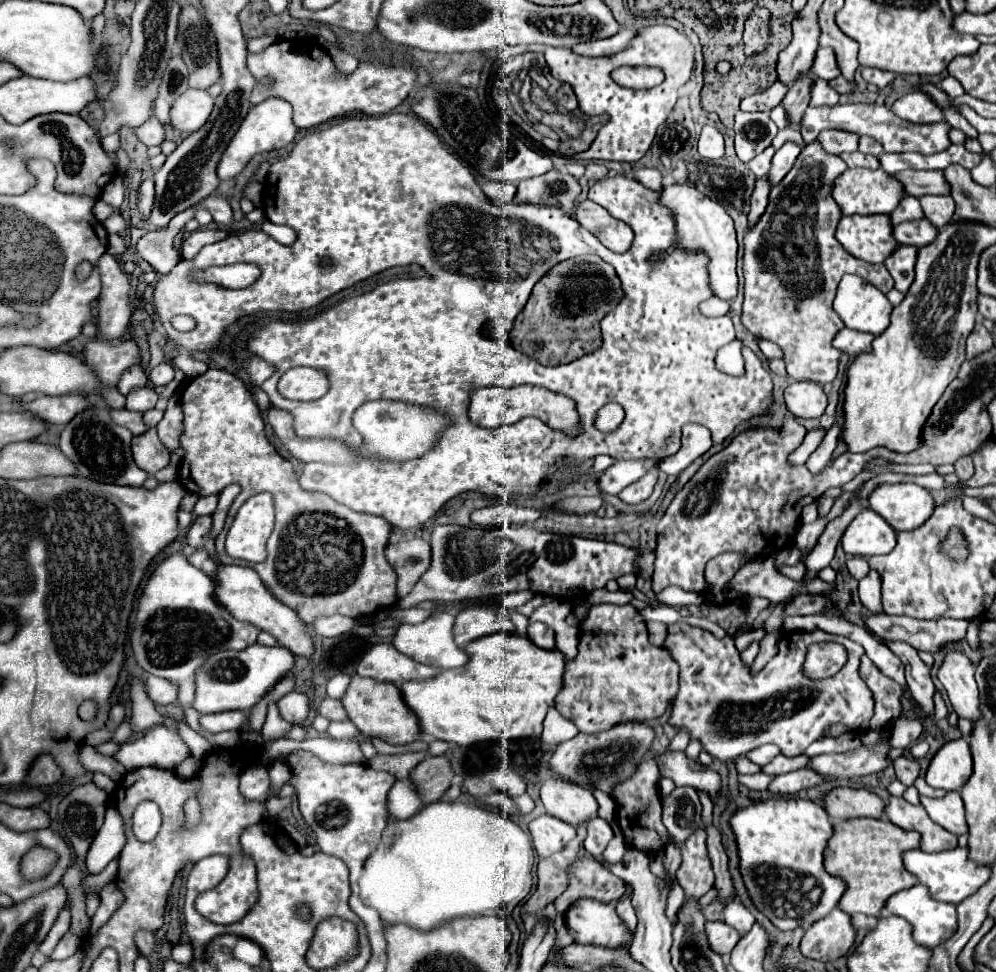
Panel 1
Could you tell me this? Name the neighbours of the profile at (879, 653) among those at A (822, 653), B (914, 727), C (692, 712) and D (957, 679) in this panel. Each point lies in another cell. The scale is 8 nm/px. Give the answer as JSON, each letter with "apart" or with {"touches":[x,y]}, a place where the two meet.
{"A":"apart","B":"apart","C":{"touches":[863,648]},"D":"apart"}

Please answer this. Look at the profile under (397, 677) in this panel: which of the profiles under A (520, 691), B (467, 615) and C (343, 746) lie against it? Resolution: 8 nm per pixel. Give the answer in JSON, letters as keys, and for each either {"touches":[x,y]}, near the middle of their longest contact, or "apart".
{"A":{"touches":[421,680]},"B":"apart","C":"apart"}

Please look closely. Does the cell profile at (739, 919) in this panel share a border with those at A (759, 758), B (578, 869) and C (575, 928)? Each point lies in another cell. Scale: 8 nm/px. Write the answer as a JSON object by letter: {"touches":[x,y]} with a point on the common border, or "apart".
{"A":"apart","B":"apart","C":"apart"}

